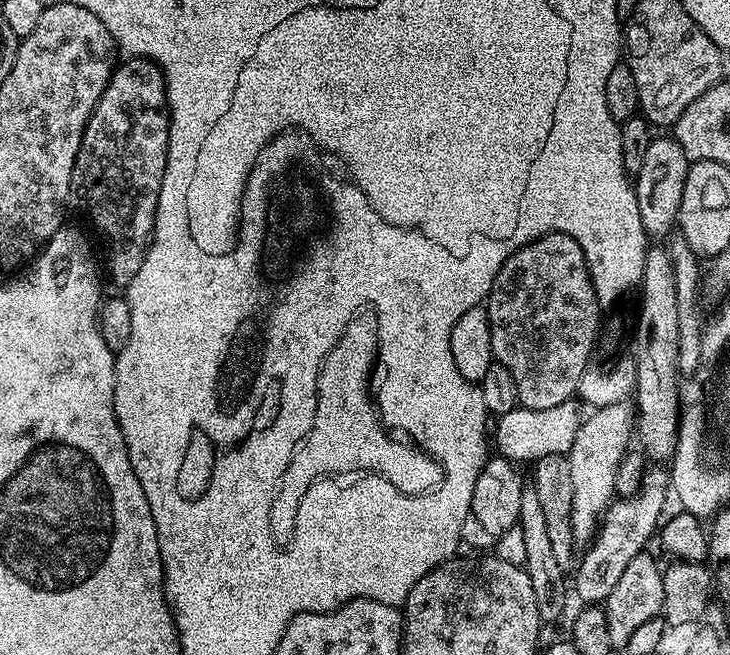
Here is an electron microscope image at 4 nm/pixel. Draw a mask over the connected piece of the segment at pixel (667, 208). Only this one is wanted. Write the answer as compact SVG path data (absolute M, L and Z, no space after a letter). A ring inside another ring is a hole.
M657 135L646 146L646 158L642 158L642 170L634 173L638 214L642 214L642 226L649 238L668 238L673 234L680 218L682 190L686 186L686 174L690 167L688 155L671 135Z

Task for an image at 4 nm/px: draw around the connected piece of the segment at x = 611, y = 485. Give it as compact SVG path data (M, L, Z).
M621 402L605 408L589 411L583 417L574 444L567 457L570 462L570 478L574 481L574 506L572 507L572 533L577 545L584 546L595 537L604 512L617 495L615 479L624 453L629 451L628 439L634 436L634 408Z

